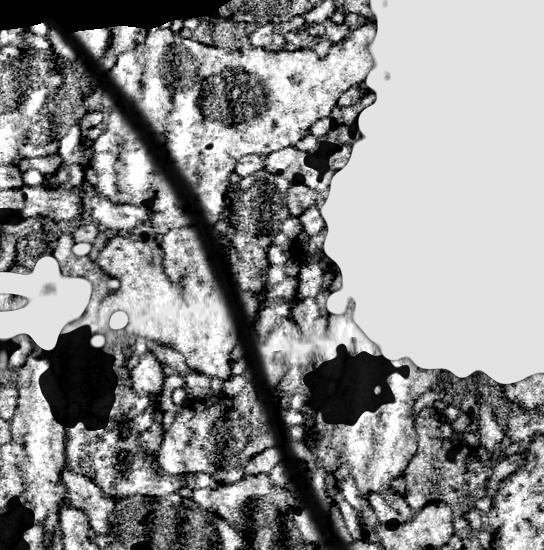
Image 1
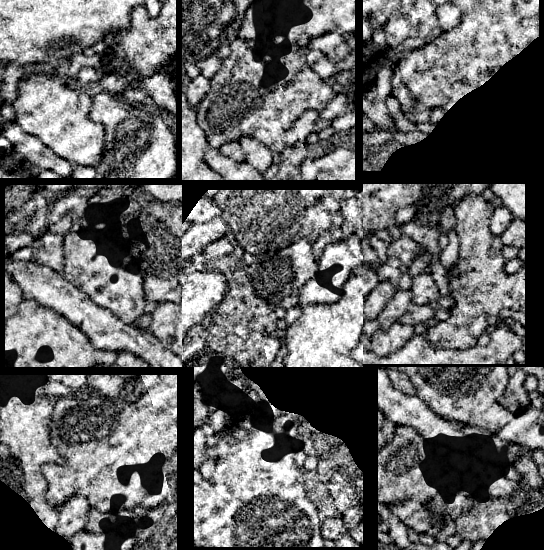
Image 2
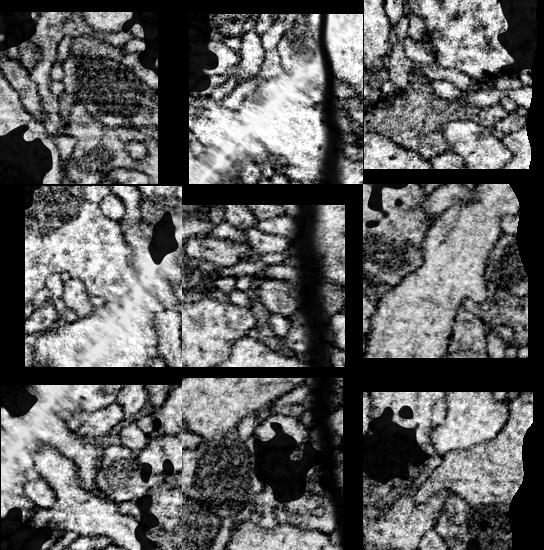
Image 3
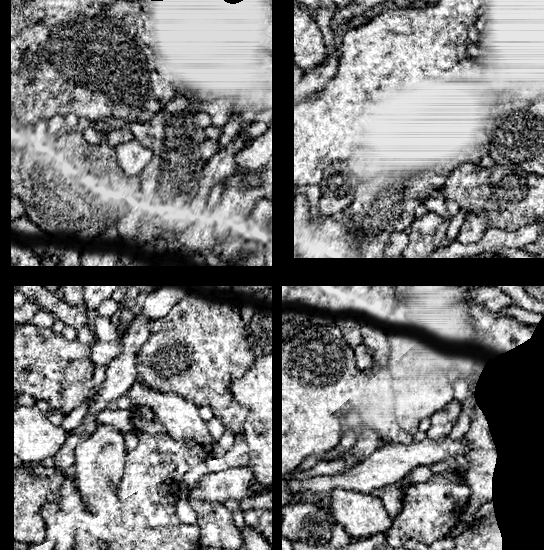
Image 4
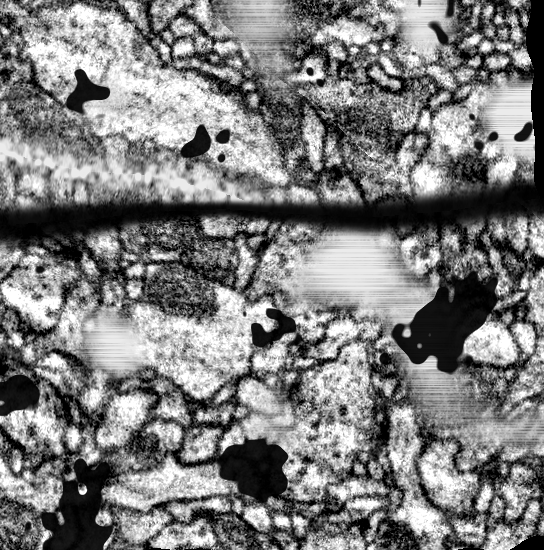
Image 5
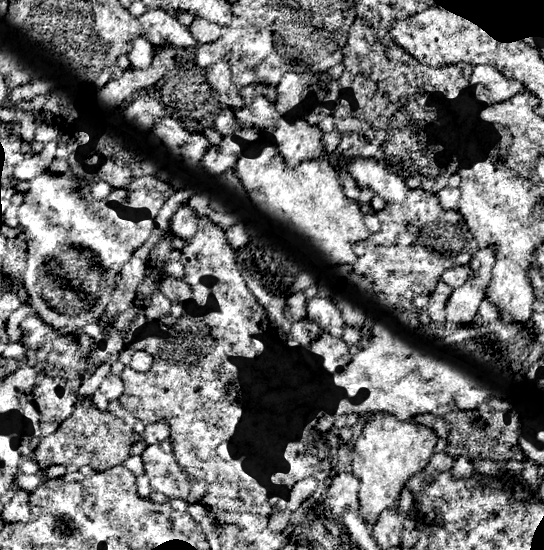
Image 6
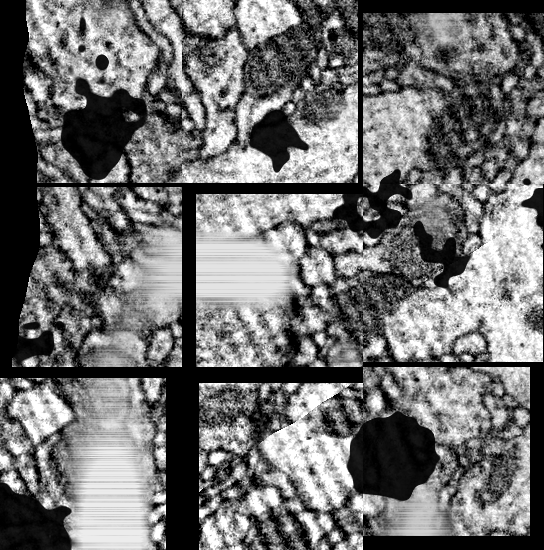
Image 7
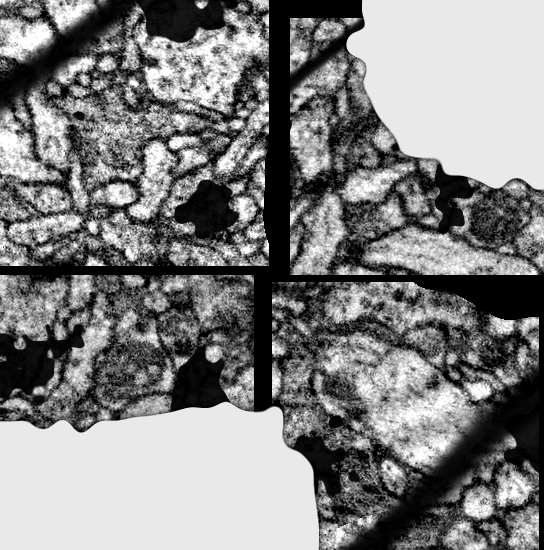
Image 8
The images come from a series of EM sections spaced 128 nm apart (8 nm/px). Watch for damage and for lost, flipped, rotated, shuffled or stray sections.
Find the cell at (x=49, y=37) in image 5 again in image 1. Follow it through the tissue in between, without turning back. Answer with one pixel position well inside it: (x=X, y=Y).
(x=367, y=426)

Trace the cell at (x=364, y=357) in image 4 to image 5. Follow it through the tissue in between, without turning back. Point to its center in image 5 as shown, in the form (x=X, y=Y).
(x=134, y=287)

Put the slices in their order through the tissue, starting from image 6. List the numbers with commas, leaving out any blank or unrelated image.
6, 2, 3, 1, 7, 8, 5, 4

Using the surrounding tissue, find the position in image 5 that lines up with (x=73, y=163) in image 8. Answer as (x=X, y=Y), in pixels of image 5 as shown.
(x=357, y=175)

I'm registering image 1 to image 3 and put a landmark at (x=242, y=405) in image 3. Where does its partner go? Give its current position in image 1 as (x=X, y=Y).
(x=172, y=347)

